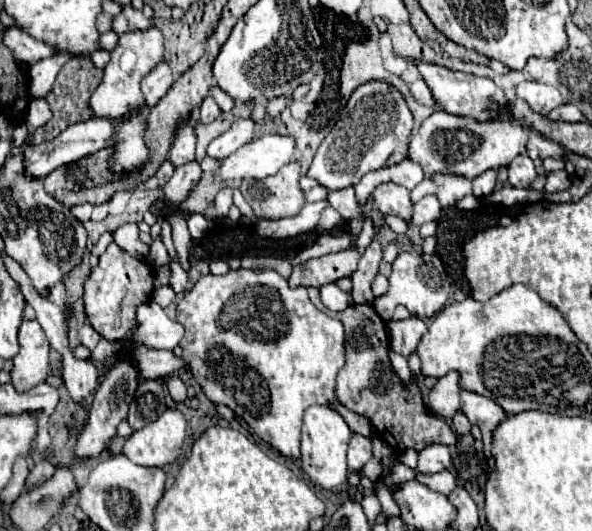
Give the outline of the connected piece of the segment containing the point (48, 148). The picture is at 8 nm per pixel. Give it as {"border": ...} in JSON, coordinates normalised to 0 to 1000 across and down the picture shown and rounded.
{"border":[[[157,220],[144,232],[127,232],[127,235],[117,235],[106,250],[100,250],[90,266],[76,266],[69,273],[52,273],[46,277],[39,288],[42,288],[42,307],[46,307],[46,322],[49,330],[56,333],[76,333],[83,330],[86,322],[93,322],[96,315],[103,311],[117,311],[144,292],[154,292],[174,277],[181,277],[194,254],[194,239],[201,232],[208,232],[211,224],[181,224],[181,220]]]}

